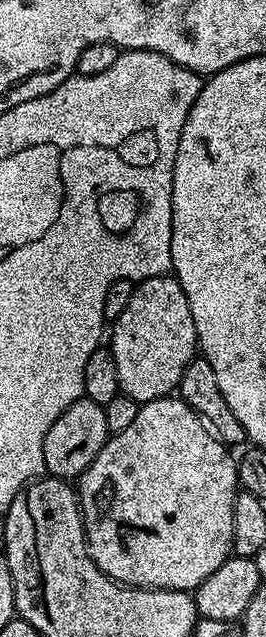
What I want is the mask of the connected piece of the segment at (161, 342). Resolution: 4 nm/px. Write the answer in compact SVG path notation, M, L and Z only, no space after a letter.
M172 276L145 278L133 289L130 304L126 304L122 316L114 320L113 326L116 327L113 330L111 327L110 330L110 338L112 334L110 349L114 356L114 364L118 364L120 393L141 404L169 397L179 387L182 372L186 372L186 368L198 354L194 316L186 300L186 292L182 292L180 283Z

